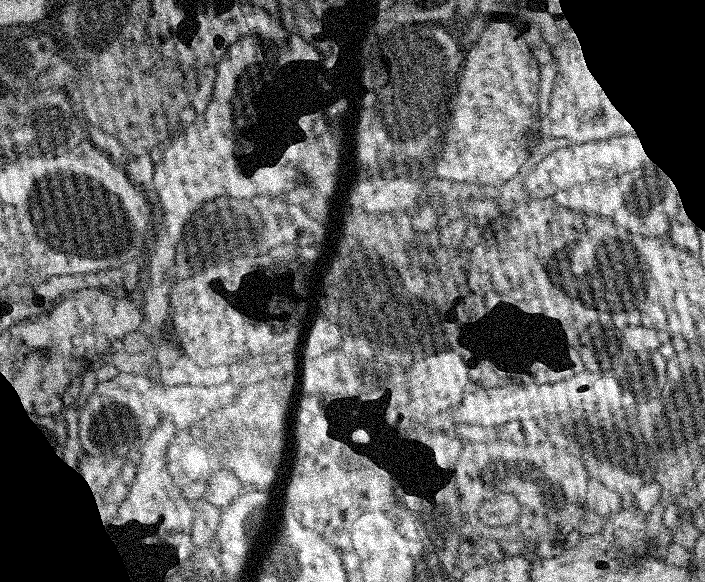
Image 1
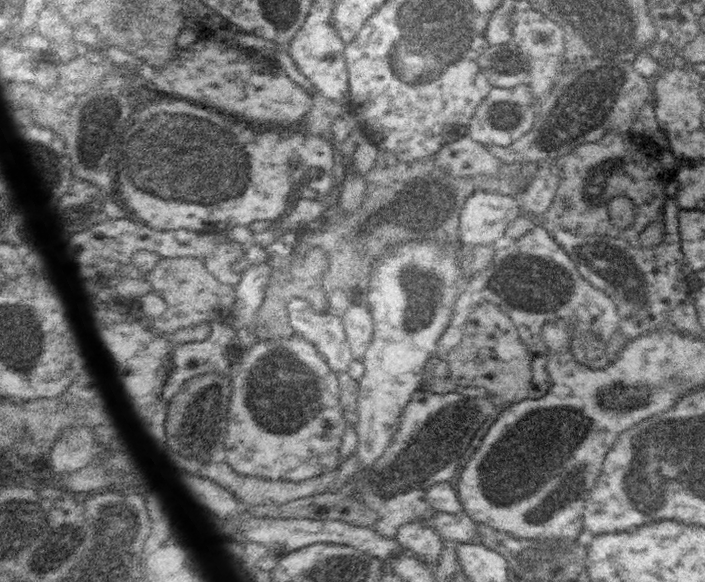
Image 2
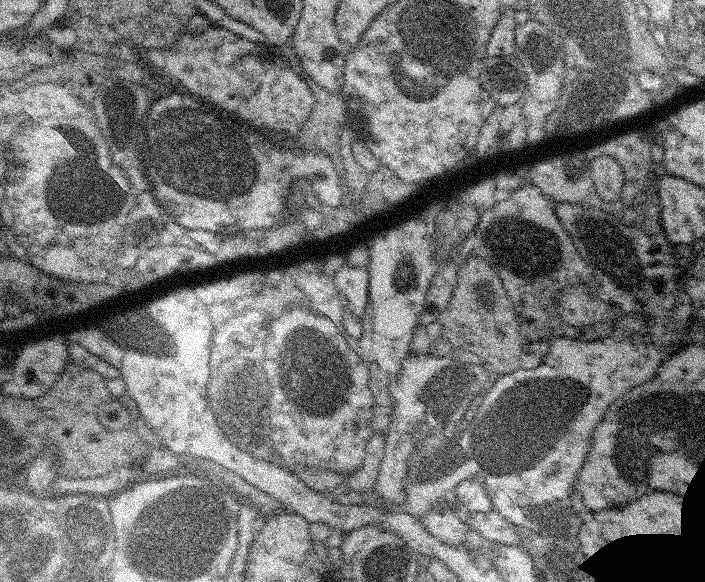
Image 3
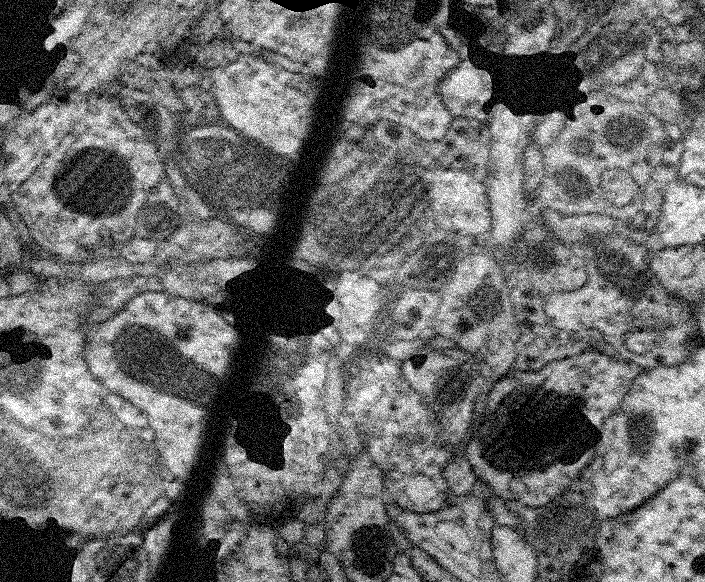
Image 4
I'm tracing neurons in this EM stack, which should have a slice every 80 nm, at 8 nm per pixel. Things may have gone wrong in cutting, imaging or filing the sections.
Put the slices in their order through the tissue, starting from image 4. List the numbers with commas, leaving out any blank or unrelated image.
4, 1, 3, 2

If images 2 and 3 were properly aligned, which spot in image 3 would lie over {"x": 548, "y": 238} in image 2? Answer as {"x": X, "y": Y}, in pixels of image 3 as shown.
{"x": 533, "y": 198}

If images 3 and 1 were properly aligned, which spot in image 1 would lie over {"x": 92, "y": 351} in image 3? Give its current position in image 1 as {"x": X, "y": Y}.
{"x": 215, "y": 80}

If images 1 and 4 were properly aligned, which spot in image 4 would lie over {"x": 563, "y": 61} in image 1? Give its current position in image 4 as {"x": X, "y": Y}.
{"x": 254, "y": 34}

